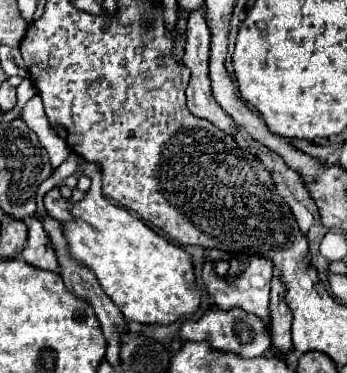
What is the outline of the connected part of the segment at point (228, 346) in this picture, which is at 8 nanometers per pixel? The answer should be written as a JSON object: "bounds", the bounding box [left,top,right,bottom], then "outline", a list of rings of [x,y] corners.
{"bounds":[179,307,271,357],"outline":[[[211,307],[197,321],[193,319],[185,321],[179,329],[179,337],[183,341],[209,341],[211,347],[219,351],[233,351],[241,357],[259,357],[259,355],[265,355],[271,347],[271,337],[265,321],[259,319],[257,315],[243,311],[241,307],[233,307],[229,311]]]}

